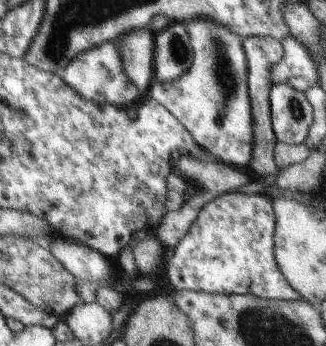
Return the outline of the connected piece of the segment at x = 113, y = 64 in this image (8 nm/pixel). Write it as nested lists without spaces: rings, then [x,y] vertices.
[[[119,37],[97,46],[89,47],[80,52],[61,72],[61,77],[69,86],[73,87],[82,97],[95,101],[97,104],[105,103],[116,107],[125,106],[135,100],[137,87],[132,83],[124,71],[121,46],[118,45]]]

